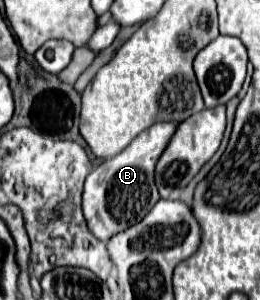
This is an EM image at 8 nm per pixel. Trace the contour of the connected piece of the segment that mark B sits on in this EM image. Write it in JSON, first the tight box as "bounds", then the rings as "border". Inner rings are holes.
{"bounds":[83,121,179,241],"border":[[[161,121],[151,125],[151,129],[139,133],[139,137],[135,137],[127,149],[111,159],[105,159],[89,173],[83,189],[83,213],[91,233],[97,239],[109,241],[113,235],[139,223],[161,199],[155,185],[155,165],[173,139],[177,127],[179,121]]]}

